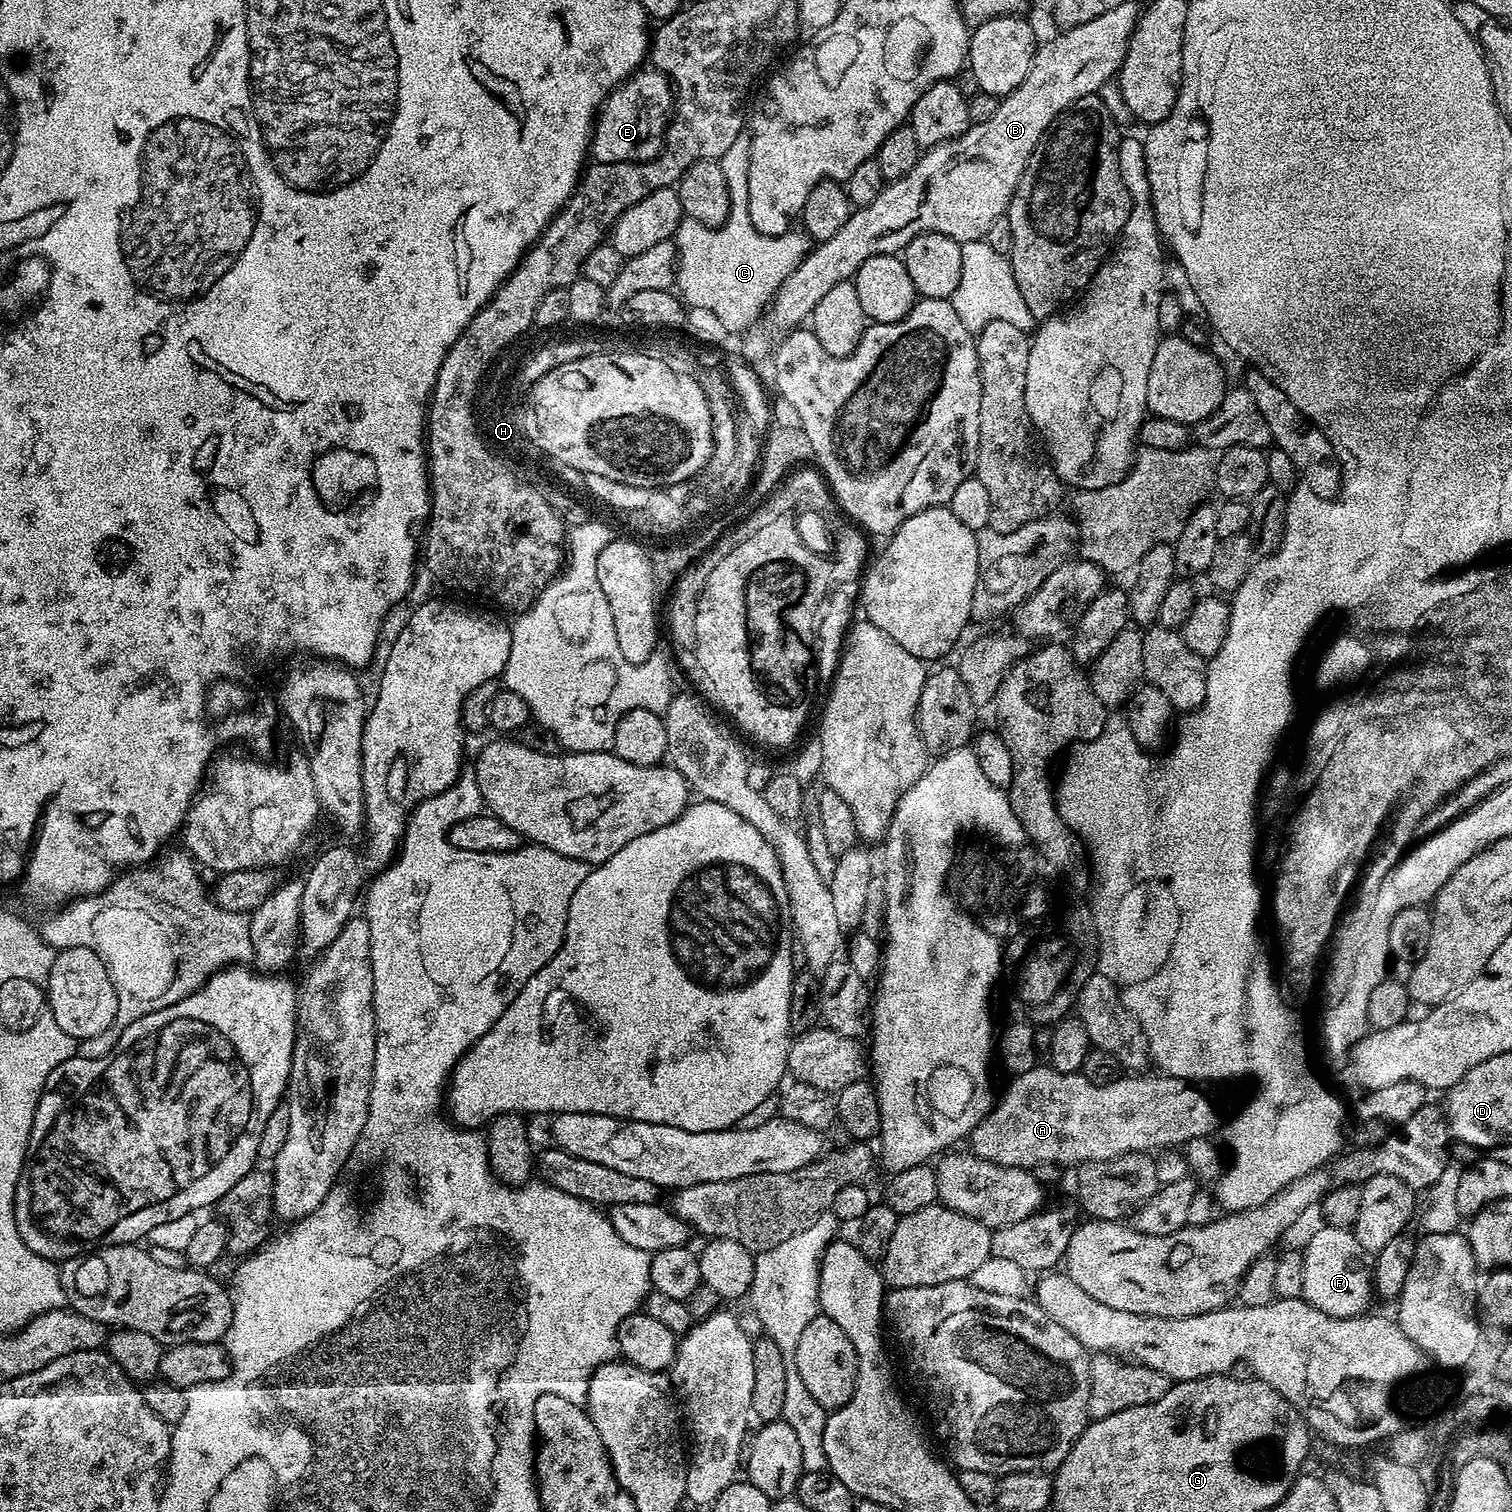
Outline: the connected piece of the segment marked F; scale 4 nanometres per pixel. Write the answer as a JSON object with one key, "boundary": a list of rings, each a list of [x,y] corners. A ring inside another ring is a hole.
{"boundary":[[[1320,1226],[1320,1229],[1308,1240],[1308,1245],[1302,1251],[1304,1261],[1304,1295],[1318,1310],[1330,1314],[1334,1318],[1350,1318],[1362,1316],[1369,1311],[1374,1297],[1374,1260],[1362,1242],[1358,1242],[1355,1231],[1346,1228],[1329,1228]]]}

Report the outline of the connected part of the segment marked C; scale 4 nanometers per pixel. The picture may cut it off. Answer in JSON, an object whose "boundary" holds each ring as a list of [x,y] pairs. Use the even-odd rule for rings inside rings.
{"boundary":[[[741,134],[734,138],[726,154],[718,161],[722,174],[728,176],[730,214],[717,228],[708,228],[702,222],[680,221],[674,237],[678,267],[675,287],[688,308],[701,307],[718,316],[718,321],[732,334],[751,329],[764,315],[772,296],[786,282],[789,274],[810,251],[810,240],[803,231],[789,230],[781,236],[767,236],[759,232],[748,213],[748,173],[746,161],[750,158],[750,140]]]}

